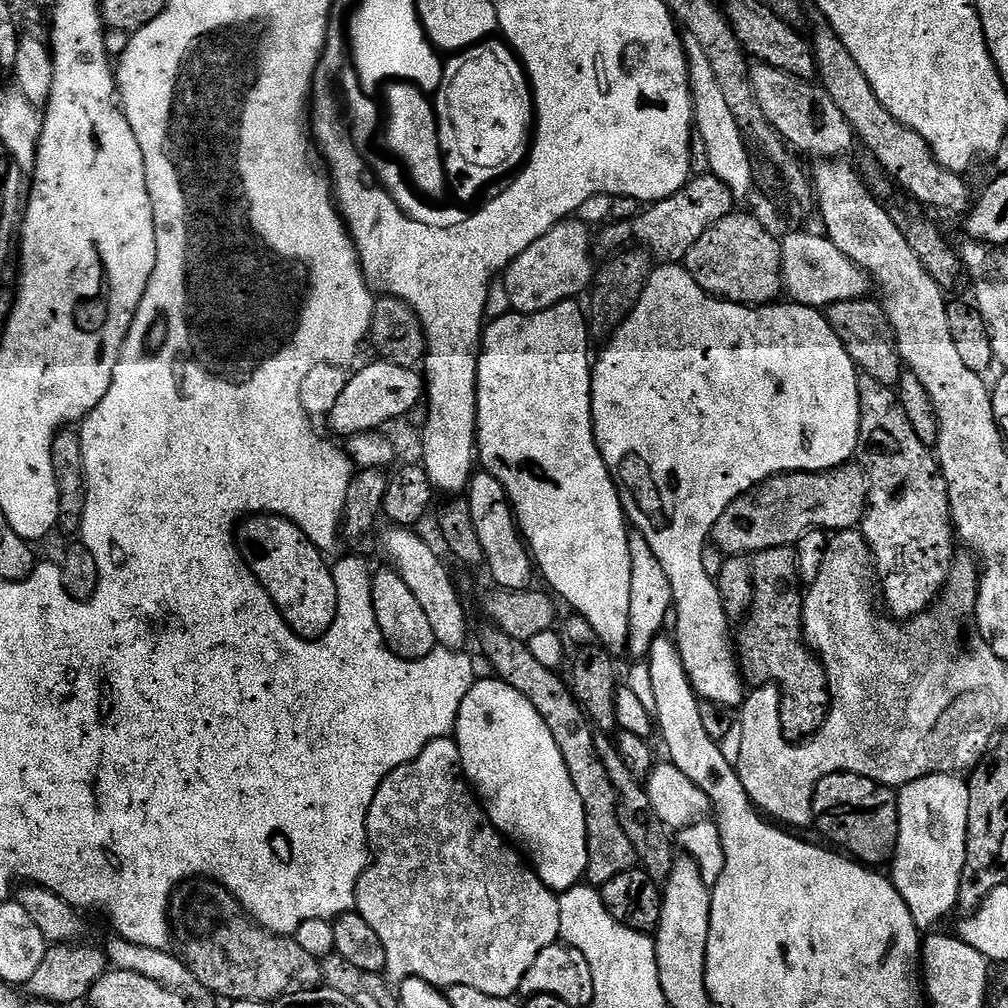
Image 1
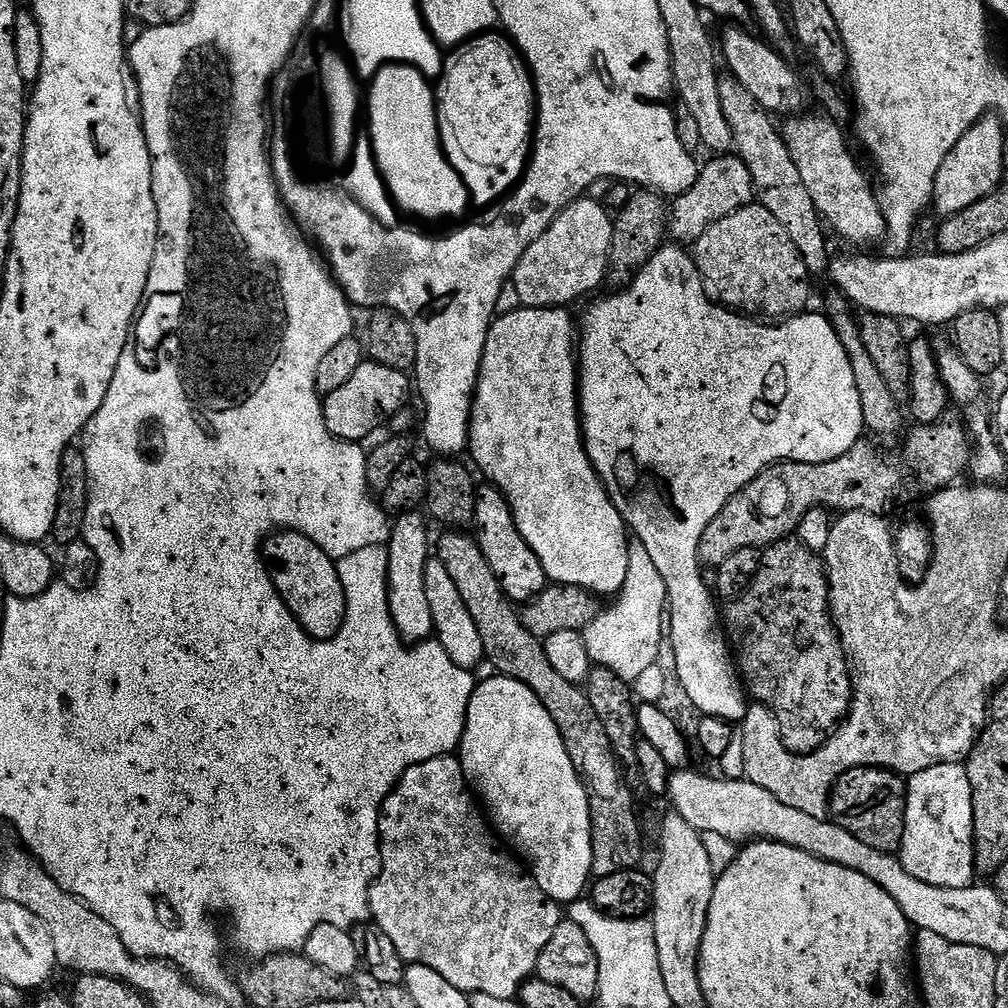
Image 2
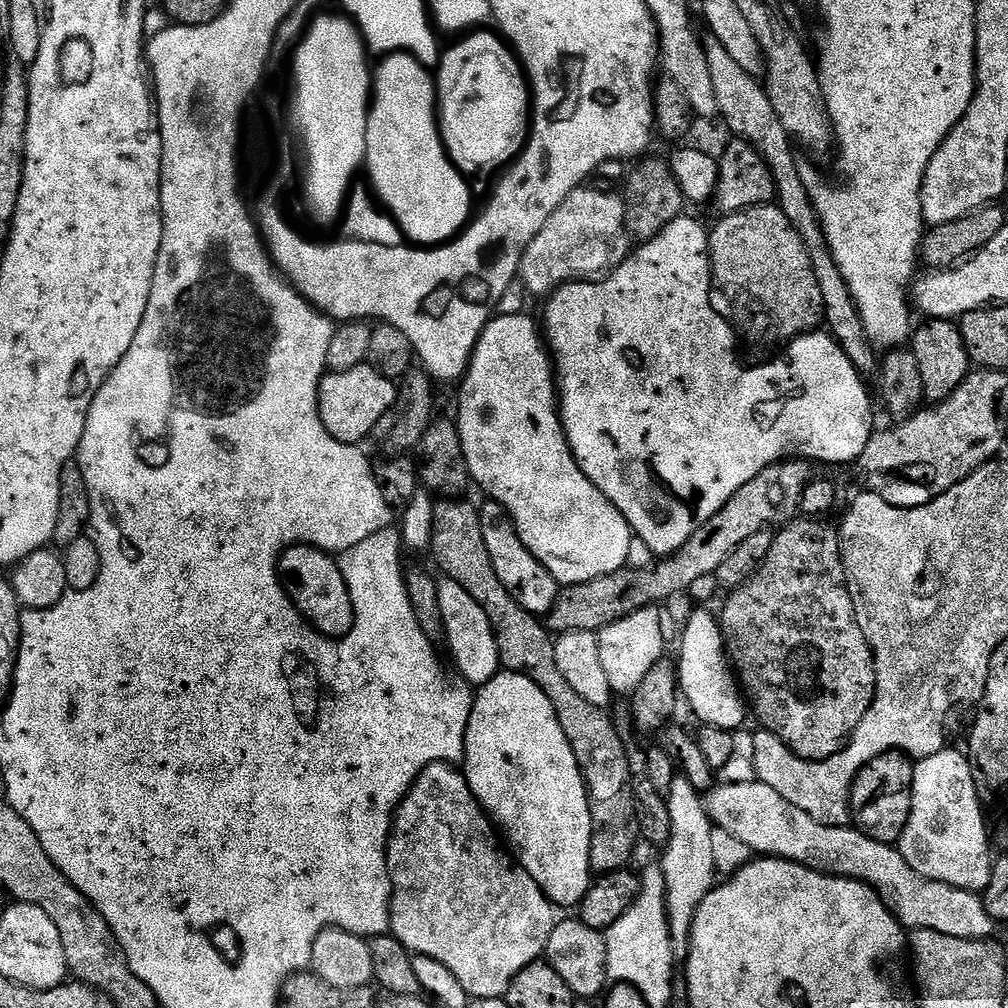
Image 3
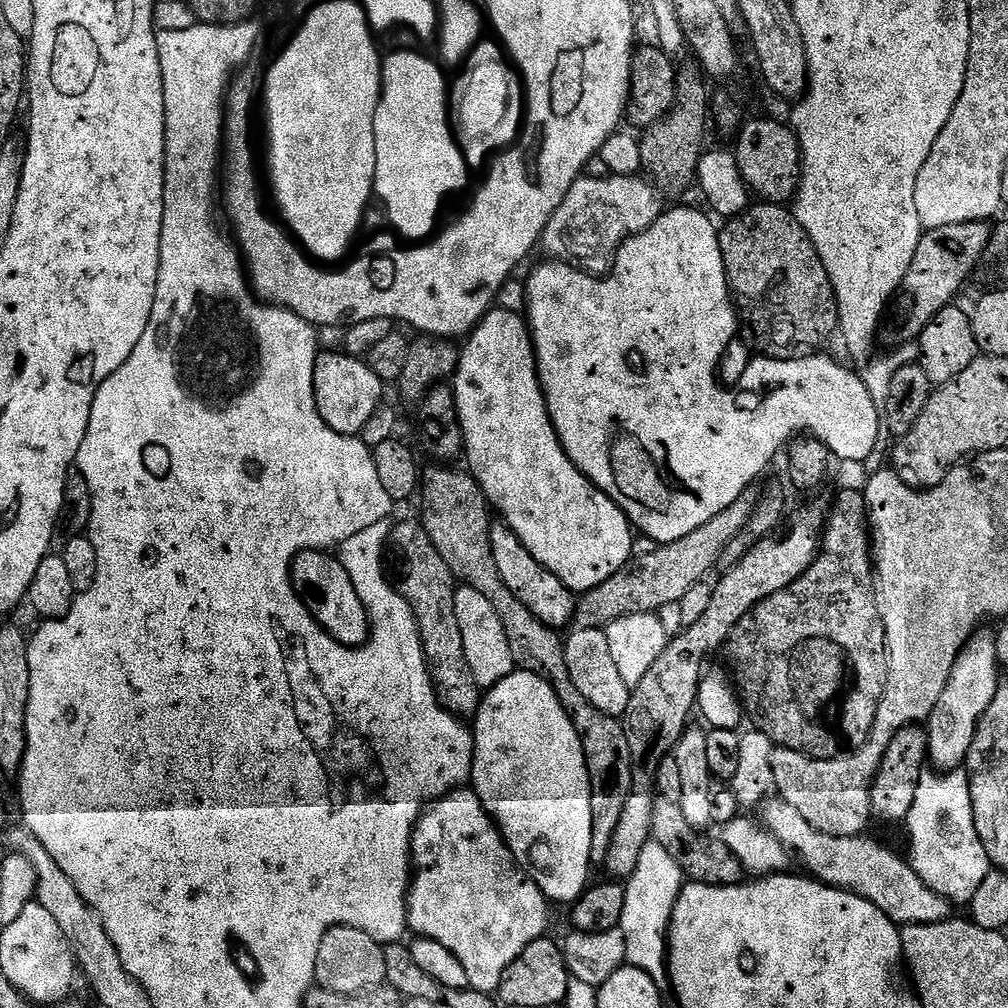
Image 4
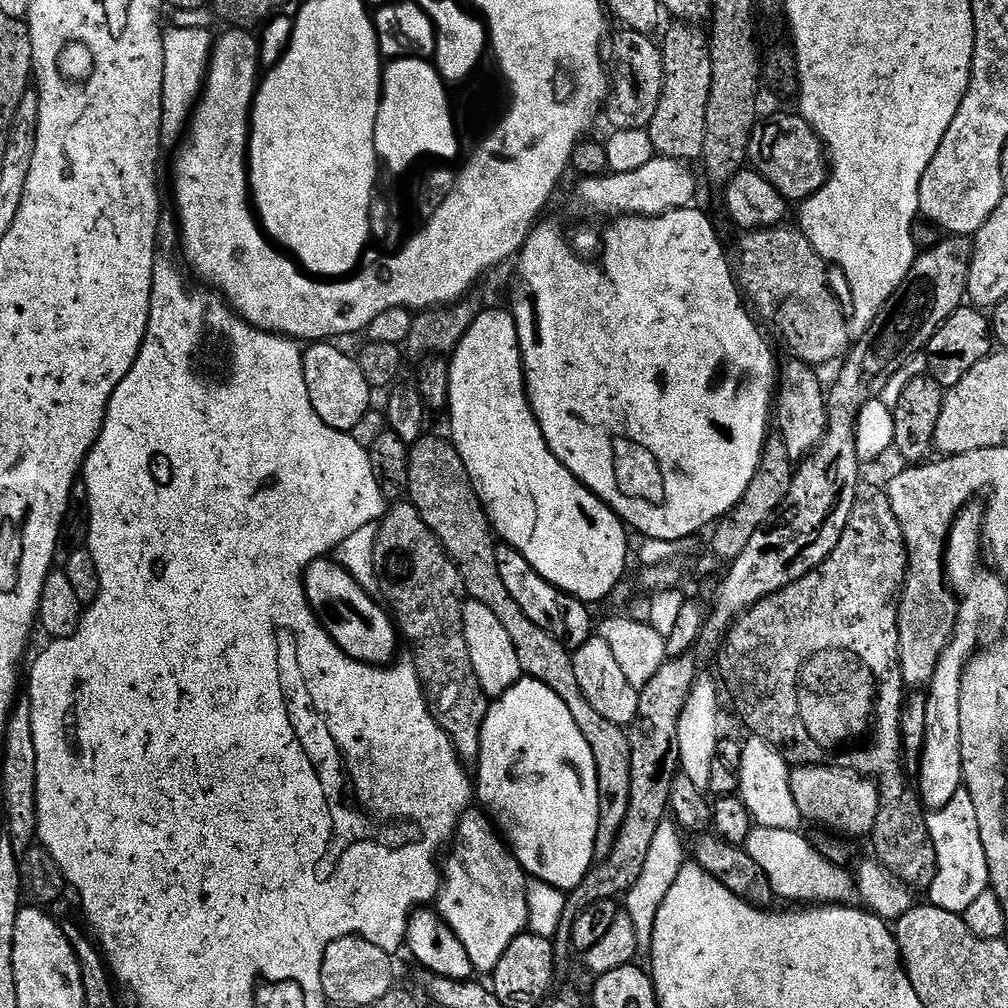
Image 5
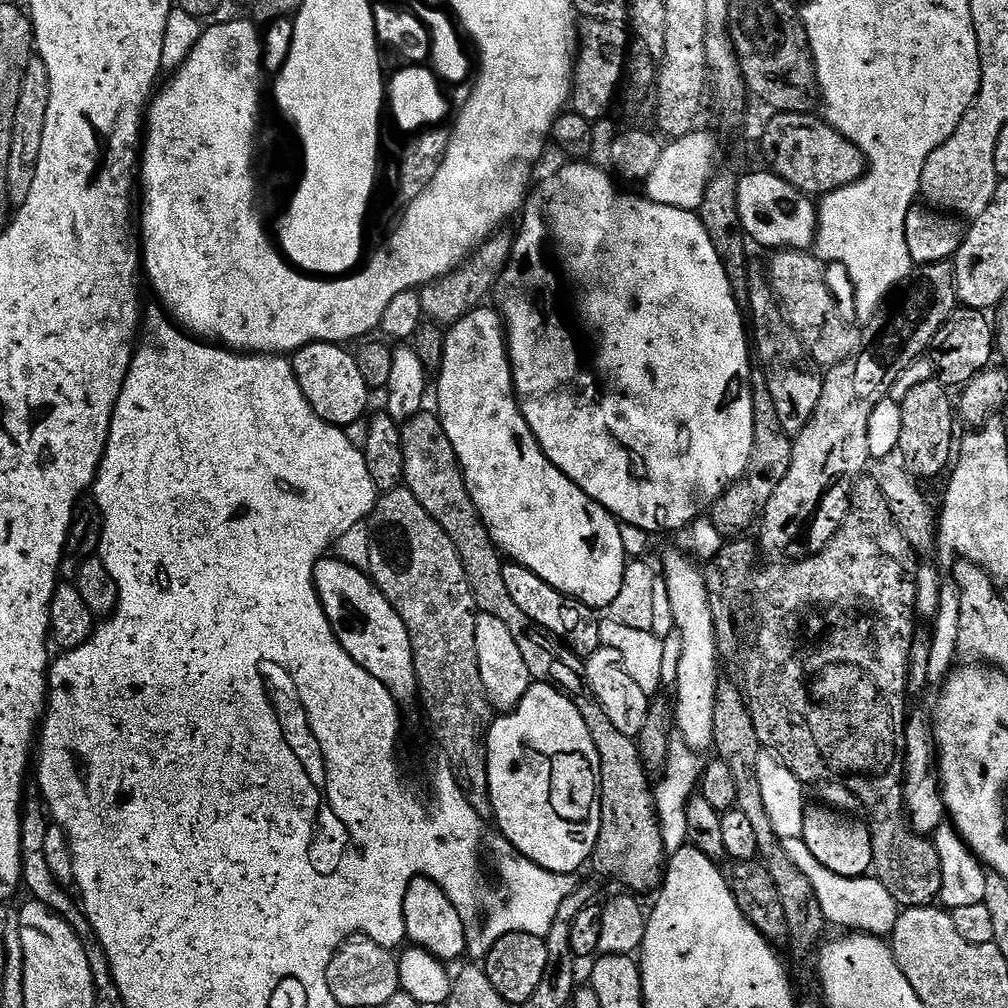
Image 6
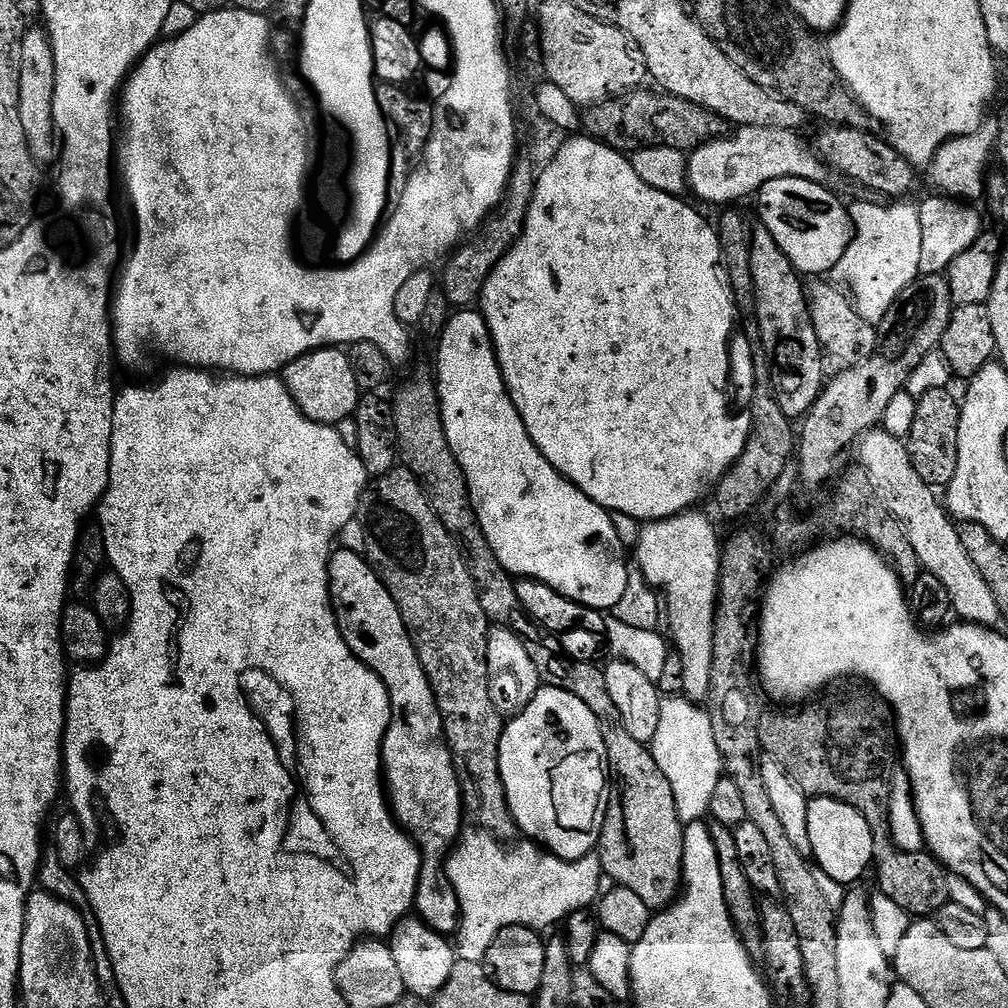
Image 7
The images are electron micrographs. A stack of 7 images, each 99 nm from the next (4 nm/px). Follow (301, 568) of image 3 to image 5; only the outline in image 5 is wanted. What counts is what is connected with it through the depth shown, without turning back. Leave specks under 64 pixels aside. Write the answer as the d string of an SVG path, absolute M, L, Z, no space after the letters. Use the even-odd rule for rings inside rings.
M321 558L310 562L308 569L304 572L304 589L306 590L306 598L308 599L309 606L320 617L324 629L328 631L332 641L346 655L355 660L361 660L363 664L388 666L393 663L394 657L397 655L395 652L396 640L398 641L398 628L394 623L393 617L390 615L389 609L373 593L364 590L342 565L336 563L335 559Z

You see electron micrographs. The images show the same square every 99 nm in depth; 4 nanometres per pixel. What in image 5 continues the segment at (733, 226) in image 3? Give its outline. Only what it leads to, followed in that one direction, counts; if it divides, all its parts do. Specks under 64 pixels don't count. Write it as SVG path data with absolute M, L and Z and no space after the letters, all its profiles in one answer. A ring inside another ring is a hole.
M788 227L758 228L745 231L741 235L744 237L740 240L740 253L734 256L734 275L738 287L746 297L747 303L754 309L755 315L761 321L764 319L788 343L788 348L792 351L789 353L795 359L806 361L813 366L834 361L837 363L851 349L849 317L845 313L844 316L840 313L840 304L836 301L831 286L828 285L829 265L814 250L814 246L810 246L810 242L799 227Z

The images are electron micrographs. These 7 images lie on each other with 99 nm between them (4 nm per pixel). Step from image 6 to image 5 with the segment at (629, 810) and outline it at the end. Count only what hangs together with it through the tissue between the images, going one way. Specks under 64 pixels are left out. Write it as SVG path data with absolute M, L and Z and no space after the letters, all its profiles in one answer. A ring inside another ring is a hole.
M425 434L409 447L408 457L410 478L407 499L420 511L422 522L430 526L438 542L442 542L448 556L458 566L465 593L471 599L482 602L490 606L490 610L494 610L494 615L502 621L502 626L506 626L510 639L514 642L514 650L518 650L521 673L550 686L550 690L554 690L554 694L558 694L558 698L566 702L566 710L570 710L586 742L590 742L590 750L594 753L594 766L598 770L596 860L602 861L614 846L630 802L628 733L621 725L602 718L602 714L598 714L598 710L594 710L594 706L586 702L586 694L582 694L582 686L578 686L578 678L574 675L572 652L565 648L564 643L558 638L542 630L542 626L534 626L534 622L530 622L530 618L522 614L522 606L514 602L510 590L506 590L502 577L498 574L497 537L492 531L488 515L484 513L482 502L476 497L470 474L456 447L445 437L443 440L440 436Z

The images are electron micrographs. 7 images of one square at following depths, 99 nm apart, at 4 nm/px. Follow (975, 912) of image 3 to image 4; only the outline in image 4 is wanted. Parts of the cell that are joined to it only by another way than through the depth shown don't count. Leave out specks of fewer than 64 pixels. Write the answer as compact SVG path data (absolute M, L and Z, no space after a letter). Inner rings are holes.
M776 802L773 808L765 807L763 827L772 833L783 848L787 848L793 857L796 856L809 868L815 879L831 888L841 888L847 892L866 898L866 902L874 902L878 910L882 910L898 926L905 924L937 924L949 919L950 902L934 890L930 890L918 878L911 863L904 860L896 852L891 852L884 844L876 840L868 840L867 835L838 838L830 834L822 834L794 810L794 806Z

